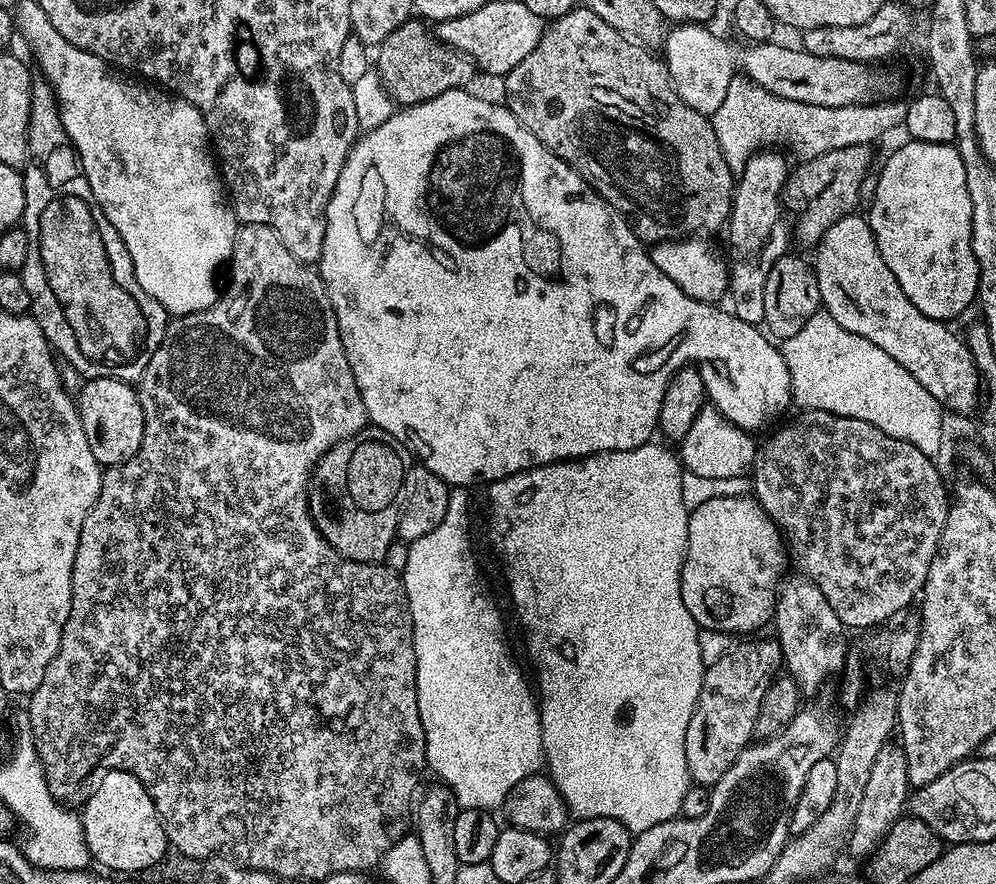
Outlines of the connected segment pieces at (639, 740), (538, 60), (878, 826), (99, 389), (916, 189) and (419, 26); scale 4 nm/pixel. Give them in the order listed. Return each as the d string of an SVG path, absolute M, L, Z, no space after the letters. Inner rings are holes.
M649 442L634 450L602 451L583 459L561 460L559 464L527 468L513 476L491 481L486 488L492 544L500 555L497 556L499 563L505 564L511 573L516 603L520 605L532 645L532 655L528 660L531 666L536 667L536 676L540 679L538 703L547 775L562 794L573 817L581 820L614 818L633 834L680 816L682 798L686 798L693 783L686 766L686 726L690 726L690 718L696 709L706 667L698 646L701 628L694 618L690 618L686 602L682 602L681 566L688 549L690 515L681 494L682 462L673 451L671 453L656 443Z
M577 6L562 18L551 21L540 39L539 46L526 54L526 58L522 58L522 62L518 62L518 66L514 66L514 70L510 70L507 76L503 77L502 84L505 88L503 99L514 118L518 118L518 122L522 122L522 126L526 126L526 130L530 130L530 134L534 134L534 138L542 142L542 146L546 146L558 158L565 160L573 170L579 172L603 200L610 202L622 215L628 217L641 244L651 246L667 240L679 240L681 237L692 238L697 234L708 234L704 232L716 232L719 228L721 231L727 225L732 215L734 173L722 154L722 146L718 146L711 119L682 102L668 73L668 66L659 55L614 30L610 22L602 22L602 18L598 18L598 14L594 14L589 8Z
M889 742L878 750L878 758L874 758L874 766L870 769L870 778L862 797L862 806L858 806L858 818L854 818L852 835L846 841L846 852L854 859L863 861L875 852L877 846L884 841L886 834L905 815L906 805L910 800L908 767L906 754L899 743Z
M94 376L79 385L79 392L78 411L82 430L86 430L86 442L90 442L90 451L94 453L96 461L102 466L111 466L126 462L138 454L144 433L144 411L137 389L126 380Z
M909 139L896 148L888 161L878 168L874 206L866 213L868 224L878 242L882 262L890 266L890 274L898 278L902 294L926 314L926 318L952 322L968 307L973 307L980 290L980 267L972 249L972 207L970 190L966 190L966 166L955 143L935 144Z
M410 18L375 49L374 70L397 105L411 106L438 98L446 90L471 85L474 65L464 53L443 44L423 19Z

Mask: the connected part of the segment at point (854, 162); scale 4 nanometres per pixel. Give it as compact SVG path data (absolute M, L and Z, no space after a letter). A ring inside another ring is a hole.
M871 144L826 150L826 154L818 154L809 160L801 159L800 165L789 171L782 199L785 209L794 217L795 243L797 240L802 247L815 249L834 222L853 215L859 209L859 190L873 167L872 151Z

